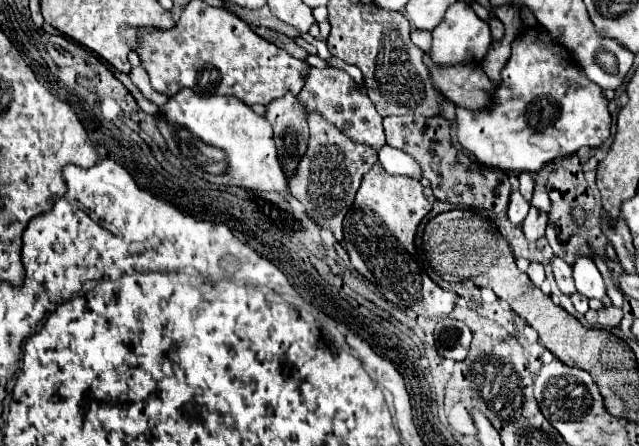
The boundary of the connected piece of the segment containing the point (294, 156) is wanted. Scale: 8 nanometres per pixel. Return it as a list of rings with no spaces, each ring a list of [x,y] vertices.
[[[284,95],[282,99],[274,99],[266,107],[264,117],[274,127],[274,141],[276,141],[280,165],[286,179],[290,181],[296,175],[302,157],[306,155],[306,147],[310,139],[306,115],[302,107],[298,107],[294,95]]]

